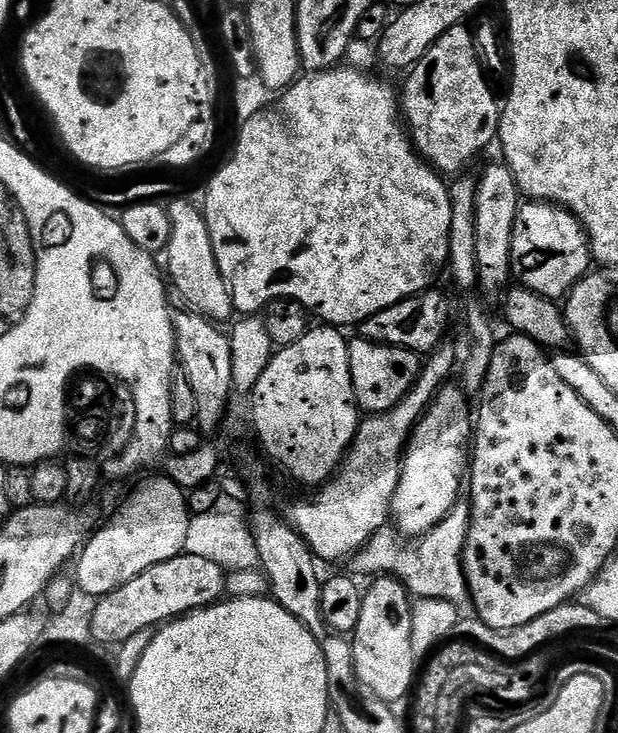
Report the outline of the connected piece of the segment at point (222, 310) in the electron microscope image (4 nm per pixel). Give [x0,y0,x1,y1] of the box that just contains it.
[166,199,234,322]

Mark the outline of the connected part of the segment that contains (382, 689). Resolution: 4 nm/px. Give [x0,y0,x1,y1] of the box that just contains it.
[350,578,418,700]

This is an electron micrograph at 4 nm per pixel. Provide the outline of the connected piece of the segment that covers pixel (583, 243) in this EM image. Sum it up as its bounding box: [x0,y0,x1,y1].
[512,200,593,301]

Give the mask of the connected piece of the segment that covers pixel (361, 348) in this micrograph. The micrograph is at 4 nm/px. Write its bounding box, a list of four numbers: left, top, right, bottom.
[348,338,422,414]

